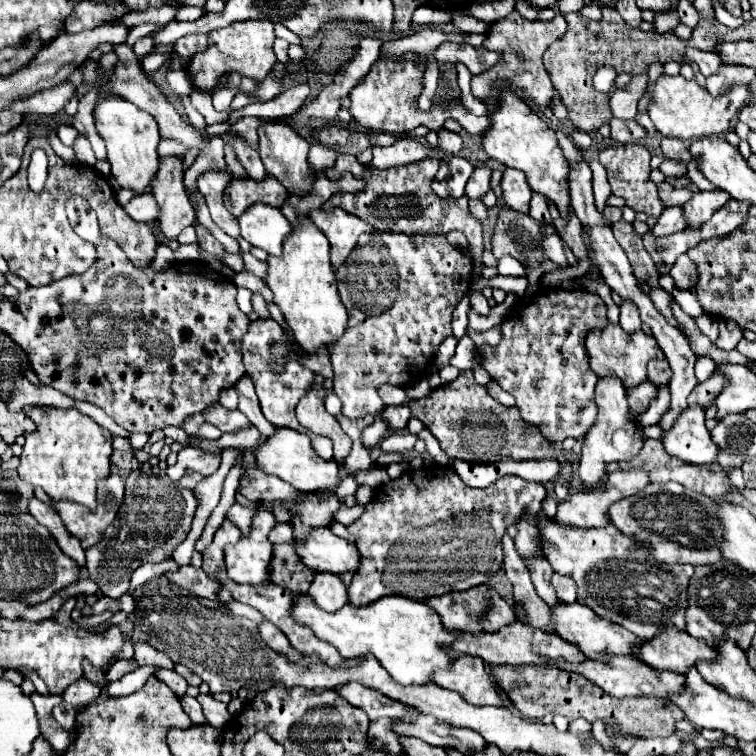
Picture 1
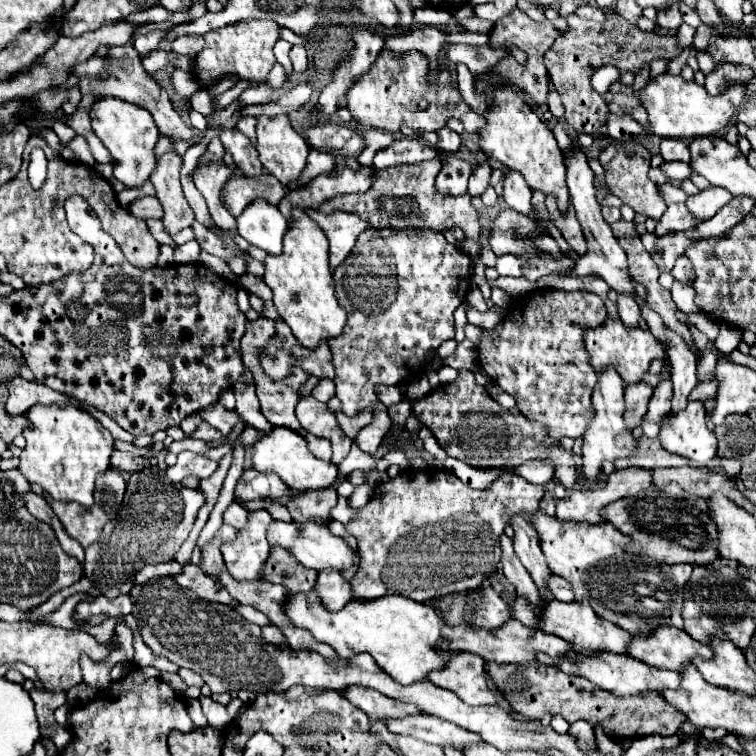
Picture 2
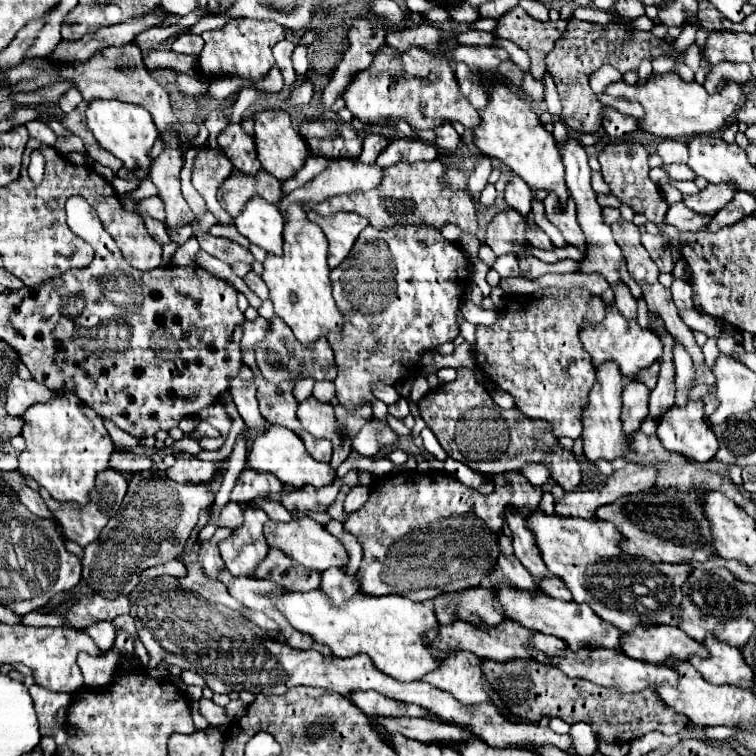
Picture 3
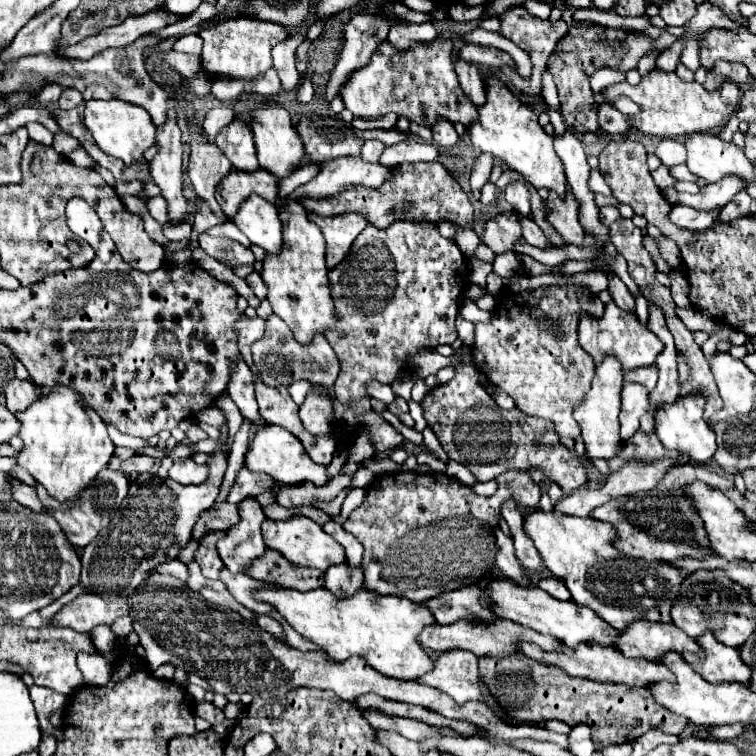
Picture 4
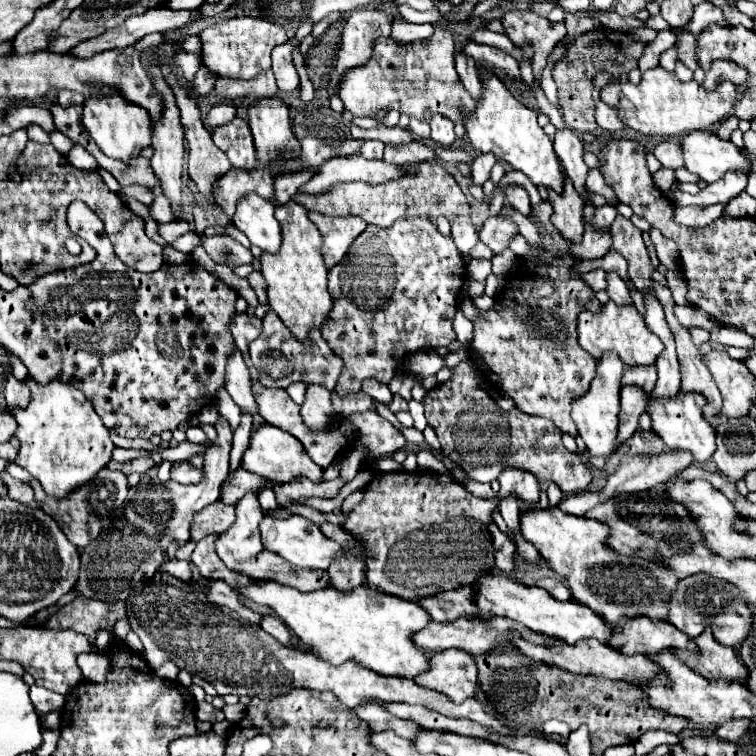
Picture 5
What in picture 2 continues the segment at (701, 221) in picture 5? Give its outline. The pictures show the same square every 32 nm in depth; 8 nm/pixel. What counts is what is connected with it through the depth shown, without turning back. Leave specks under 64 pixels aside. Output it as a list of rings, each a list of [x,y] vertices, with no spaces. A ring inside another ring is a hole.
[[[672,204],[666,208],[660,222],[656,224],[656,234],[664,236],[670,232],[682,232],[682,230],[688,230],[694,226],[696,226],[696,220],[688,214],[686,206],[684,204]]]

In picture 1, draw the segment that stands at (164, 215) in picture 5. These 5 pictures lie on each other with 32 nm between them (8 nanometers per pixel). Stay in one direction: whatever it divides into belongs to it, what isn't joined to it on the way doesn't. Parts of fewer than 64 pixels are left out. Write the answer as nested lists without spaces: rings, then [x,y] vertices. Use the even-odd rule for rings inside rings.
[[[152,194],[134,196],[126,206],[122,206],[124,212],[134,218],[136,222],[150,222],[156,218],[156,202],[152,200]]]

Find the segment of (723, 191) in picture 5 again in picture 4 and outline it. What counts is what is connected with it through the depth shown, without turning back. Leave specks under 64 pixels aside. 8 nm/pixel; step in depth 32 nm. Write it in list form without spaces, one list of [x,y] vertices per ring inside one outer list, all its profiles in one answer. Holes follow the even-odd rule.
[[[728,176],[728,180],[720,180],[720,184],[708,184],[698,194],[680,194],[678,202],[694,210],[708,212],[708,210],[724,208],[734,198],[734,194],[740,190],[742,190],[740,184],[736,184],[736,180]]]

